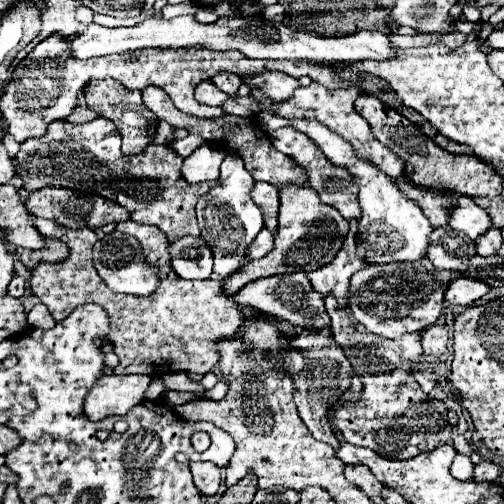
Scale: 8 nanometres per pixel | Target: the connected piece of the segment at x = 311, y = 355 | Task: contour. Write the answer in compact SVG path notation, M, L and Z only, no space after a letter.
M324 328L322 332L302 330L292 340L292 348L300 348L308 356L308 364L304 364L304 372L298 372L298 376L292 376L294 378L294 404L298 408L298 414L316 440L326 442L336 450L340 448L340 440L336 438L326 414L340 400L340 396L350 388L352 366L348 358L344 356L344 350L334 342L330 328Z

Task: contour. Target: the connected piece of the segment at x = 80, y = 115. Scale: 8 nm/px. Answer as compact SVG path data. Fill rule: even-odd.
M78 96L78 106L72 110L72 114L66 118L68 122L72 122L72 124L84 124L84 122L90 122L90 120L94 120L96 118L96 114L92 112L92 110L88 110L88 108L84 108L86 106L86 102L84 102L84 96Z

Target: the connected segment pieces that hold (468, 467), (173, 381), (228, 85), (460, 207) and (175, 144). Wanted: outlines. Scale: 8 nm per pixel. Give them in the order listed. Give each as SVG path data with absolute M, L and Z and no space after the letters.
M456 454L454 462L452 462L452 466L450 466L450 474L452 474L456 480L470 480L472 470L474 470L474 464L470 462L470 458L464 456L464 454Z
M184 372L164 374L164 376L160 376L160 380L162 380L166 390L180 390L180 392L192 392L192 394L202 394L204 392L204 388L198 382L190 380L188 374L184 374Z
M220 72L220 74L216 74L212 80L214 80L214 84L216 84L222 92L226 92L228 96L236 96L236 92L238 92L238 88L240 88L240 84L242 84L240 76L238 76L238 74L230 74L230 72Z
M470 198L452 200L452 212L448 214L450 214L448 224L454 230L464 232L470 240L476 240L480 234L492 228L488 214L482 208L478 208Z
M188 134L186 138L176 138L170 142L170 146L174 148L174 152L182 158L188 158L198 146L204 144L204 138L202 136L194 136L194 134Z

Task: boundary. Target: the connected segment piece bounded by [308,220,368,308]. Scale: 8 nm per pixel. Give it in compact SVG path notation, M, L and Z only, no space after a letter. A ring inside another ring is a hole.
M350 220L350 230L346 234L344 246L334 256L334 260L328 262L324 268L308 272L308 280L312 288L320 292L322 298L332 294L340 308L348 306L348 290L350 290L352 274L368 266L368 260L360 258L356 252L356 234L358 234L358 220Z

